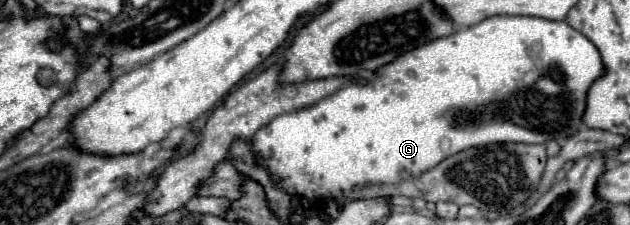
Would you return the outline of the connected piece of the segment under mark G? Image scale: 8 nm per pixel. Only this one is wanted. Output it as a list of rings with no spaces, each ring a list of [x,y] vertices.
[[[493,16],[487,18],[475,26],[461,28],[453,36],[443,36],[441,40],[433,40],[433,44],[423,44],[421,48],[415,48],[413,52],[405,52],[405,56],[399,56],[393,60],[393,64],[385,64],[385,68],[377,70],[377,78],[369,84],[347,84],[335,94],[319,100],[317,104],[309,108],[301,108],[297,112],[281,114],[271,124],[261,128],[257,136],[251,140],[251,146],[257,154],[257,162],[267,166],[271,170],[273,180],[287,190],[289,194],[299,194],[309,200],[329,200],[329,198],[343,198],[343,192],[349,192],[355,186],[363,184],[397,184],[397,180],[407,180],[413,176],[419,176],[421,172],[427,172],[433,168],[433,164],[439,164],[441,160],[481,144],[499,144],[499,142],[525,142],[525,144],[545,144],[547,140],[561,140],[567,136],[573,136],[583,126],[583,114],[587,106],[587,90],[591,84],[603,76],[603,60],[595,44],[571,28],[567,22],[555,22],[545,18],[533,18],[533,16]]]

